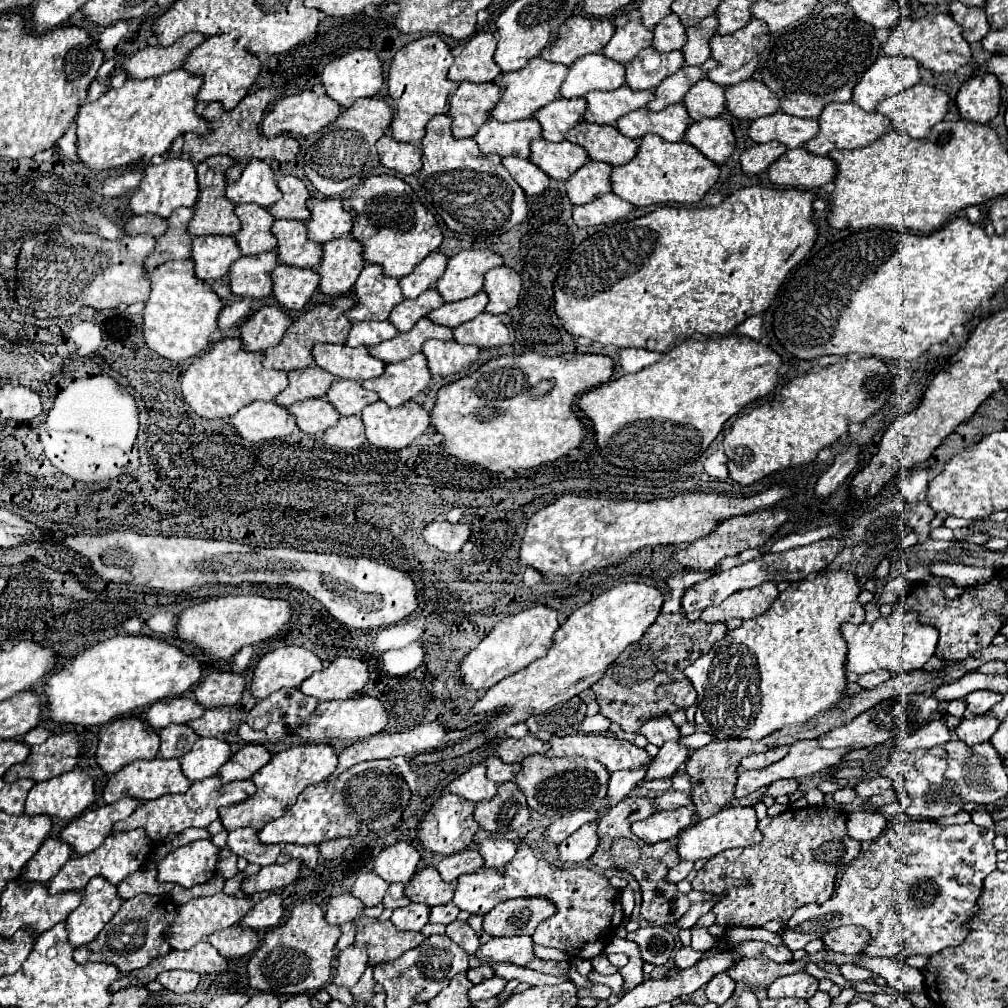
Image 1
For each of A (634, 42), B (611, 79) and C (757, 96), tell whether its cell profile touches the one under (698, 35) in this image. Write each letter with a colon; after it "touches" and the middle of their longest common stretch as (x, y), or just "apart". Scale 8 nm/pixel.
A: apart
B: apart
C: apart

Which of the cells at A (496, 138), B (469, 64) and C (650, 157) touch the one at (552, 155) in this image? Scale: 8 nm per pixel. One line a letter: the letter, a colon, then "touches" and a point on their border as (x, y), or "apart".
A: touches (530, 145)
B: apart
C: apart

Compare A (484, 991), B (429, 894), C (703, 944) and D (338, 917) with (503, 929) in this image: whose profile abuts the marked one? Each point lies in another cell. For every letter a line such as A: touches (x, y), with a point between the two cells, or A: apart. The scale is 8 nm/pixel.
A: apart
B: apart
C: apart
D: apart

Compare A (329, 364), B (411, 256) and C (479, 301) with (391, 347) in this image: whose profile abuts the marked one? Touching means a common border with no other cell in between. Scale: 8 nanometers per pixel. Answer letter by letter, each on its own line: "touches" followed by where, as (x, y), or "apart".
A: touches (376, 356)
B: apart
C: touches (438, 323)

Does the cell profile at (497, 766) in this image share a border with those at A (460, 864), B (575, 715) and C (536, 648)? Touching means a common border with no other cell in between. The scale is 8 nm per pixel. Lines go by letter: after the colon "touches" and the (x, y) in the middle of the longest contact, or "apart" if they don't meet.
A: apart
B: apart
C: apart

